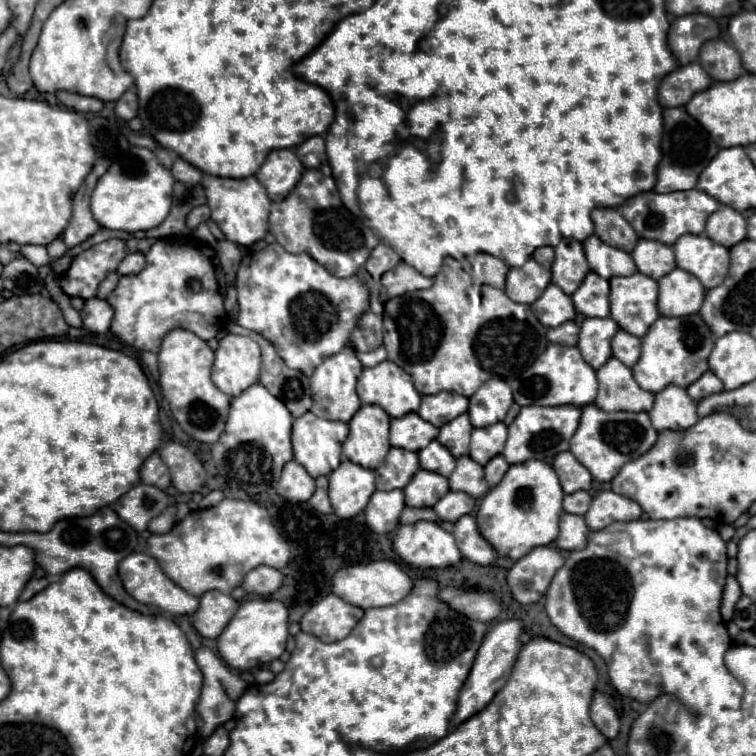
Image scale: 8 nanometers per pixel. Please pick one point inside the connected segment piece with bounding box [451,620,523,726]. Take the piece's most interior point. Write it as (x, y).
(493, 663)

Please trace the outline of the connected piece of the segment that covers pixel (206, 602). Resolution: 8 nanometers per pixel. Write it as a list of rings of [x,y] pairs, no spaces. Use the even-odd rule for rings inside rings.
[[[211,590],[201,596],[201,606],[191,616],[191,624],[205,638],[219,638],[237,608],[239,602],[235,598],[219,590]]]

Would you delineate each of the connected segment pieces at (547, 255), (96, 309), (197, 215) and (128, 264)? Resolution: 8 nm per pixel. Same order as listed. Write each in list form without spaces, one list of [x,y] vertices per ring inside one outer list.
[[[549,246],[537,248],[537,250],[533,252],[533,260],[535,260],[535,262],[539,262],[541,266],[545,266],[545,268],[551,268],[553,258],[555,258],[555,254],[553,254],[553,248],[549,248]]]
[[[89,298],[89,300],[85,300],[85,306],[81,308],[83,326],[95,334],[103,334],[109,330],[113,314],[115,312],[113,312],[111,304],[103,298]]]
[[[199,206],[199,208],[193,208],[187,216],[187,228],[193,232],[201,222],[205,222],[209,218],[209,208],[207,206]]]
[[[133,252],[133,254],[129,254],[123,262],[121,262],[121,266],[117,268],[117,274],[119,276],[129,276],[129,274],[139,274],[143,268],[145,268],[145,254],[141,254],[141,252]]]

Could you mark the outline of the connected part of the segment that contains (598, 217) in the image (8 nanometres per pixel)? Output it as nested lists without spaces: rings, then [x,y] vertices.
[[[595,208],[591,212],[591,220],[595,224],[595,234],[613,248],[631,252],[633,246],[639,242],[635,230],[615,208]]]

